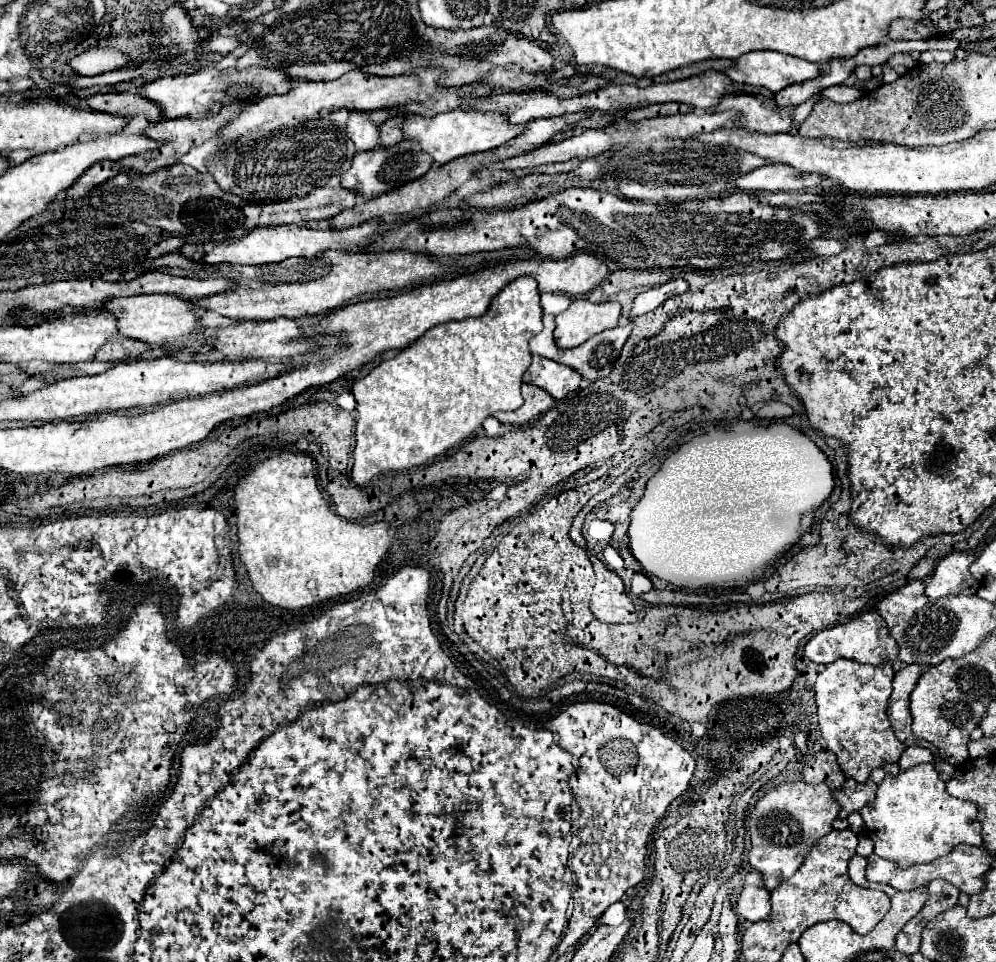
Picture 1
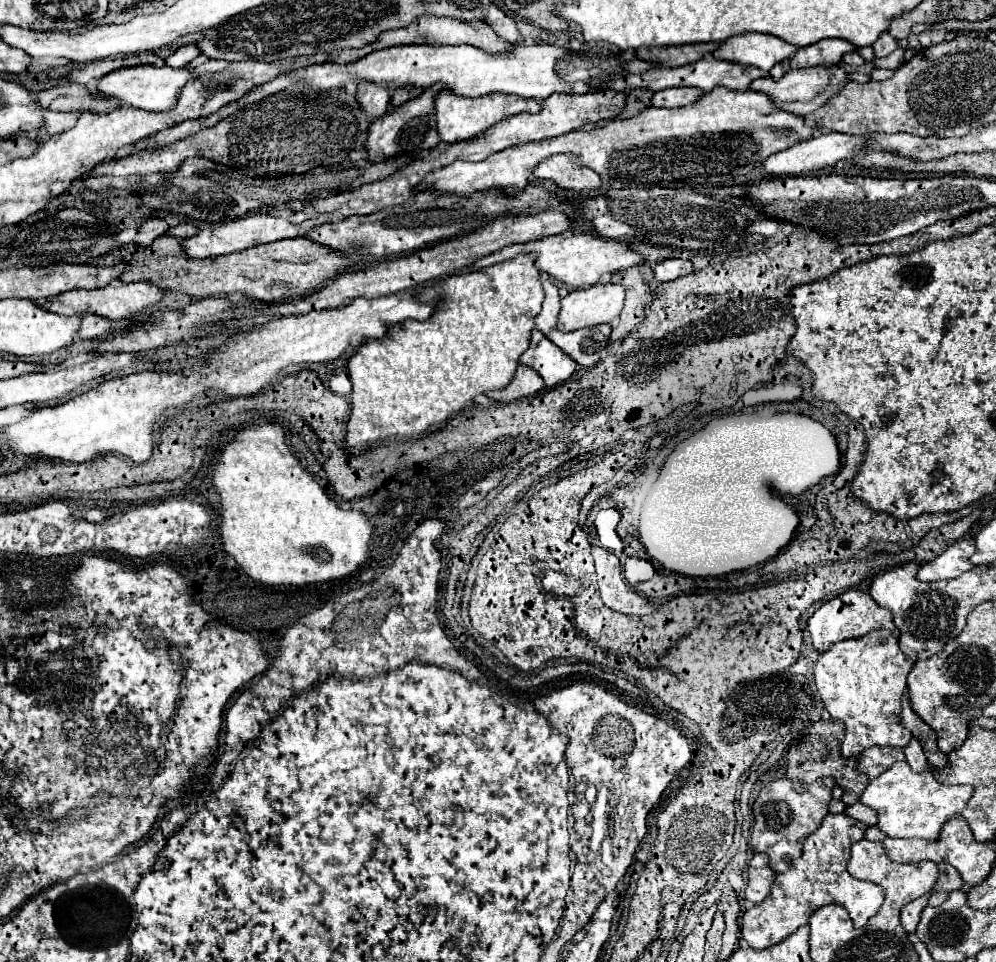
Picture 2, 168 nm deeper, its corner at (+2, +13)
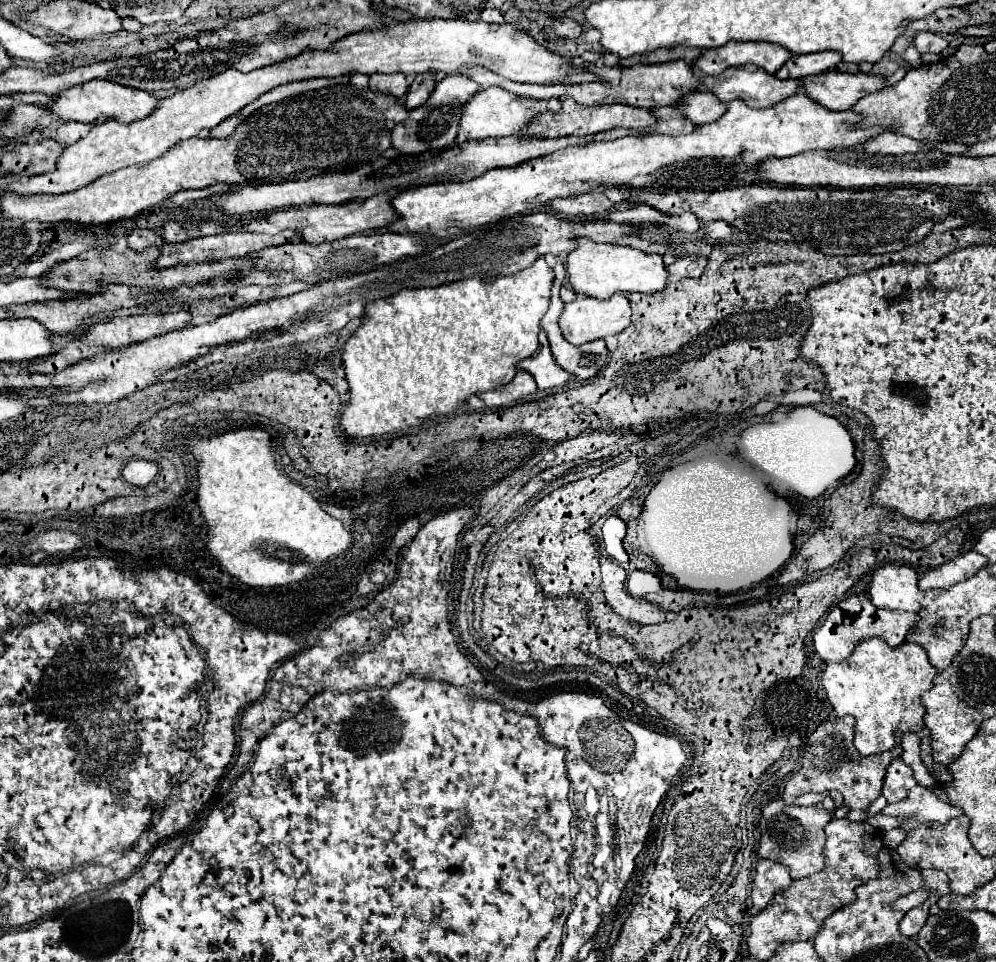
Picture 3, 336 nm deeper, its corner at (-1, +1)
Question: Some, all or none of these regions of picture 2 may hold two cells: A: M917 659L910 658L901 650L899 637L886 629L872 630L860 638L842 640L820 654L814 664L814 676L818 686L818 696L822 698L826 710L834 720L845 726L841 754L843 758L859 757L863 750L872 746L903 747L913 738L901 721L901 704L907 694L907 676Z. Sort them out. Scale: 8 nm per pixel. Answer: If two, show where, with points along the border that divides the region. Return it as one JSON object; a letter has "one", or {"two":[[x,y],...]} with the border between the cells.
{"A":"one"}

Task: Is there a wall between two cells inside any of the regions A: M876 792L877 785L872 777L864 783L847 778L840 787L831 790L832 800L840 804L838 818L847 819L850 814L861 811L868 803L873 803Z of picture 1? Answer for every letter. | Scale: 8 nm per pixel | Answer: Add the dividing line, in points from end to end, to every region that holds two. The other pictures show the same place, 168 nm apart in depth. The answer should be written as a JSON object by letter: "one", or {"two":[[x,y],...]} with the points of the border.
{"A":"one"}

